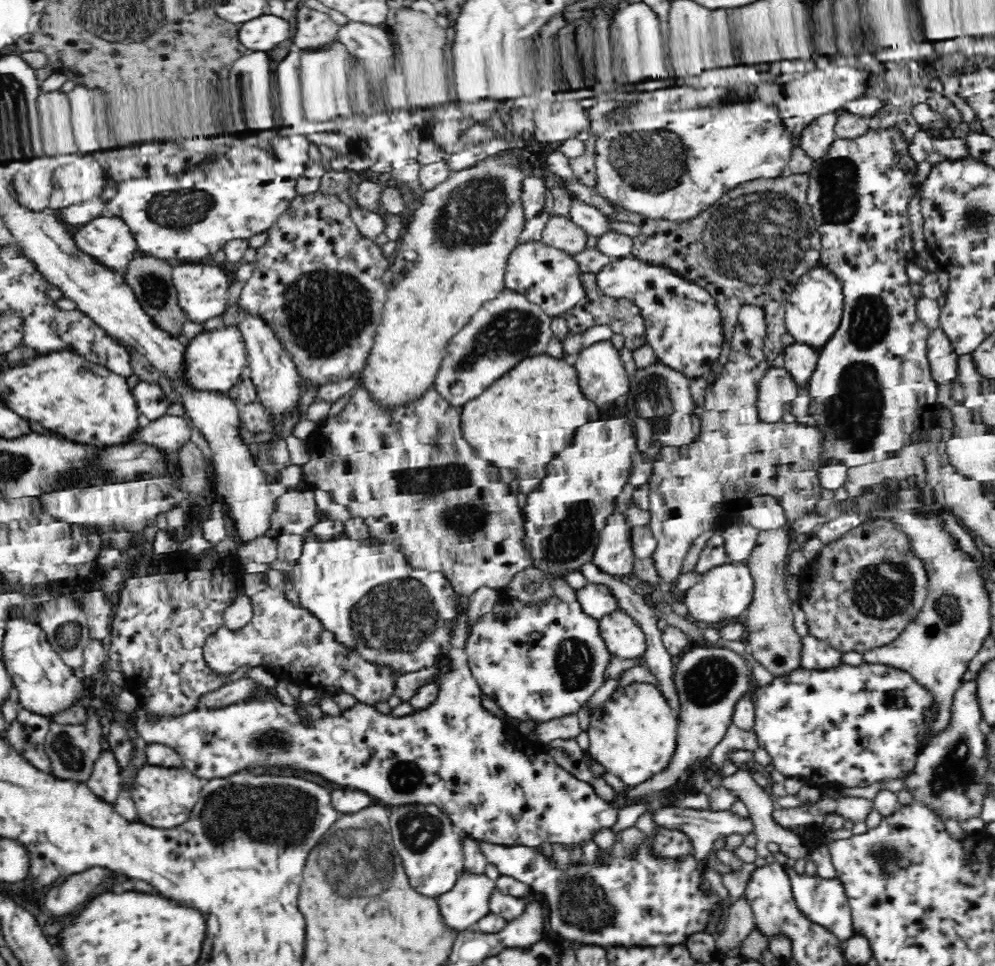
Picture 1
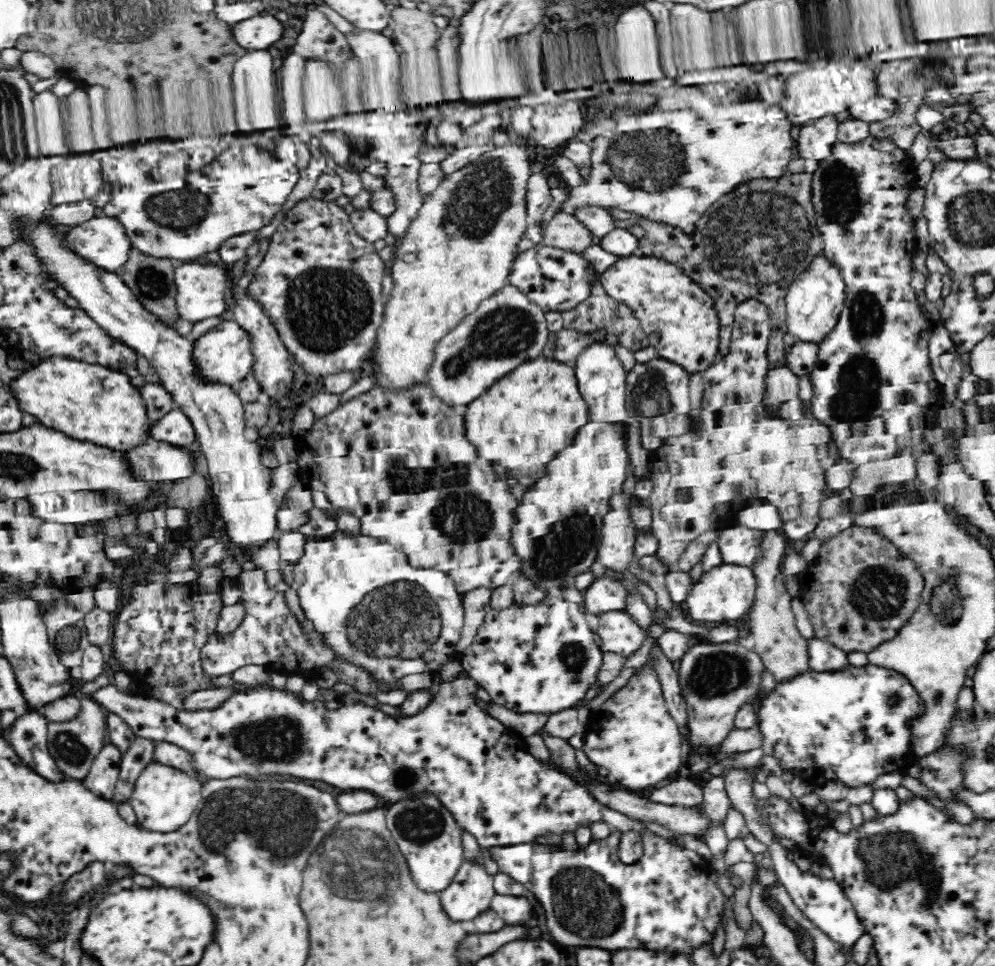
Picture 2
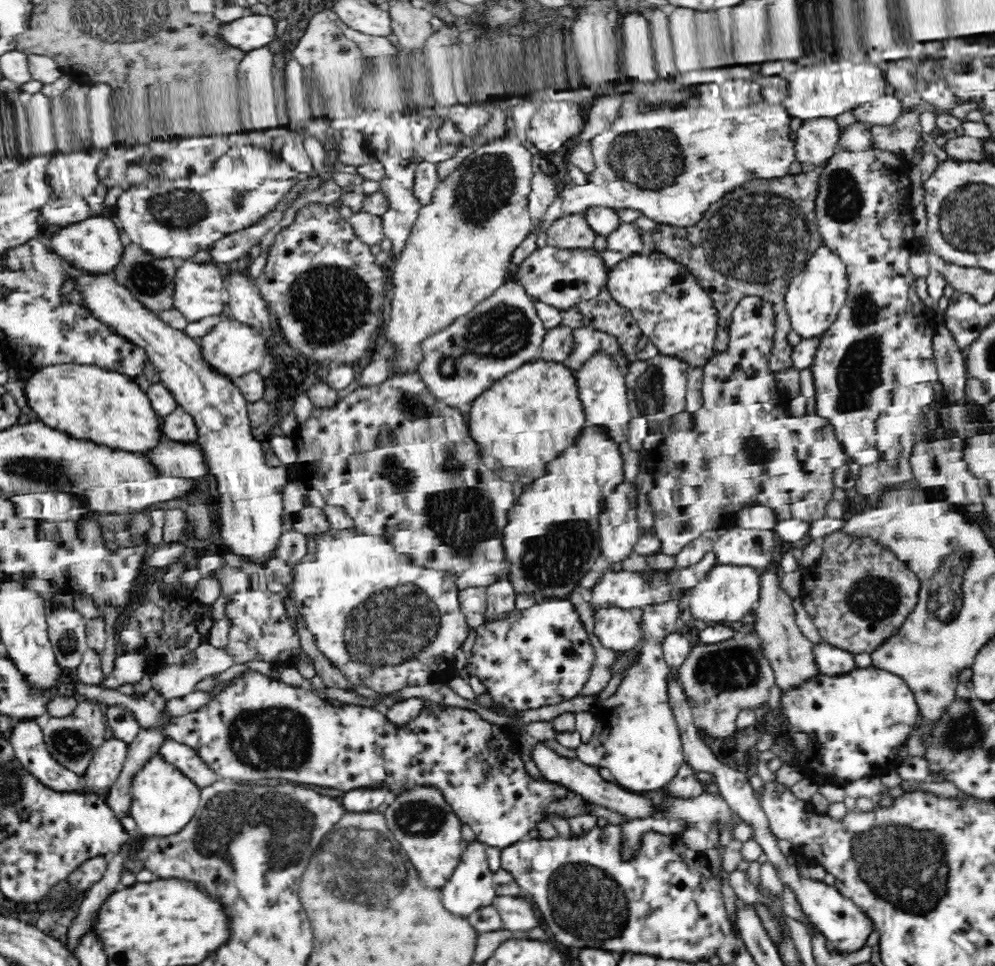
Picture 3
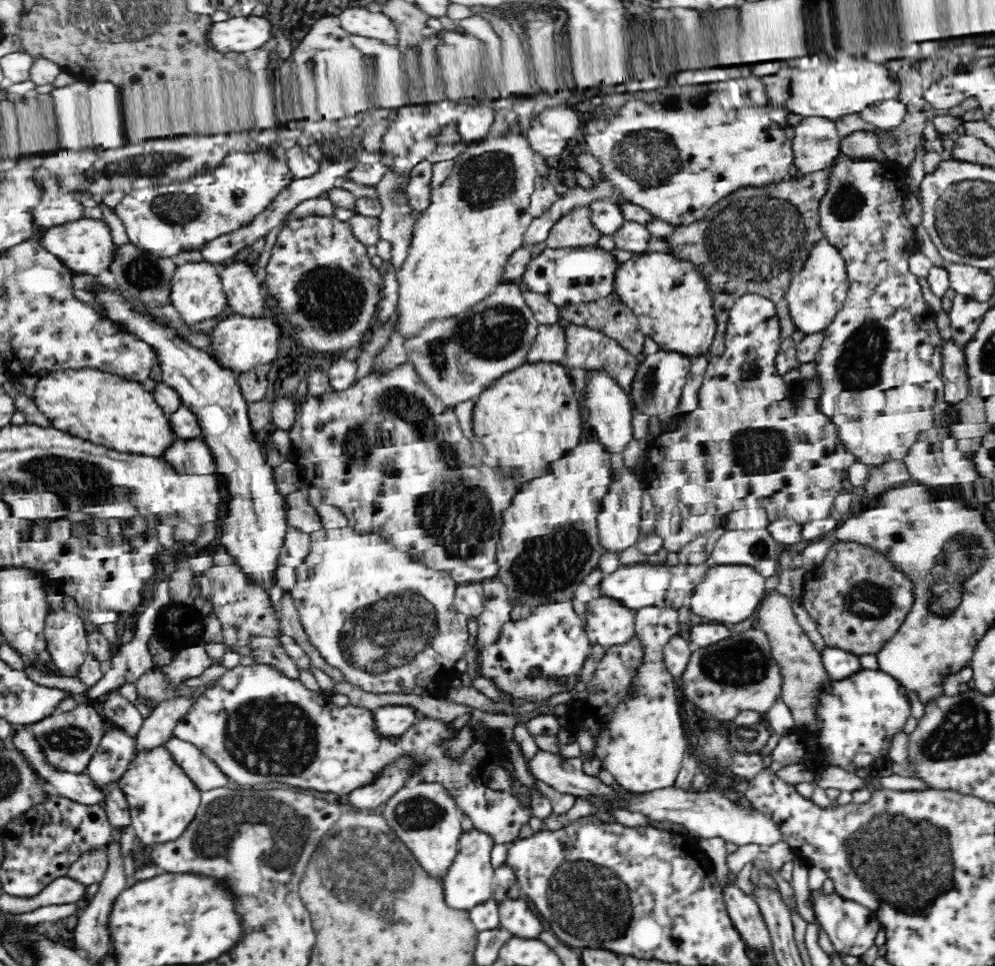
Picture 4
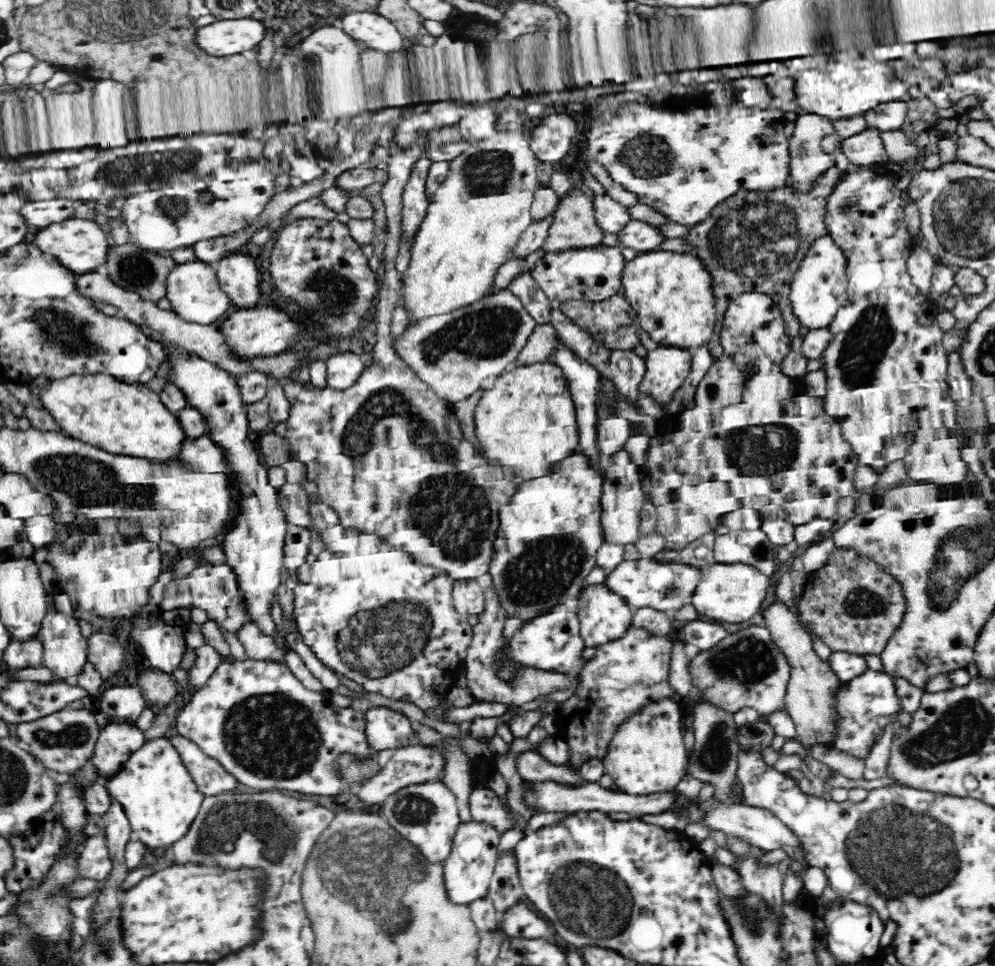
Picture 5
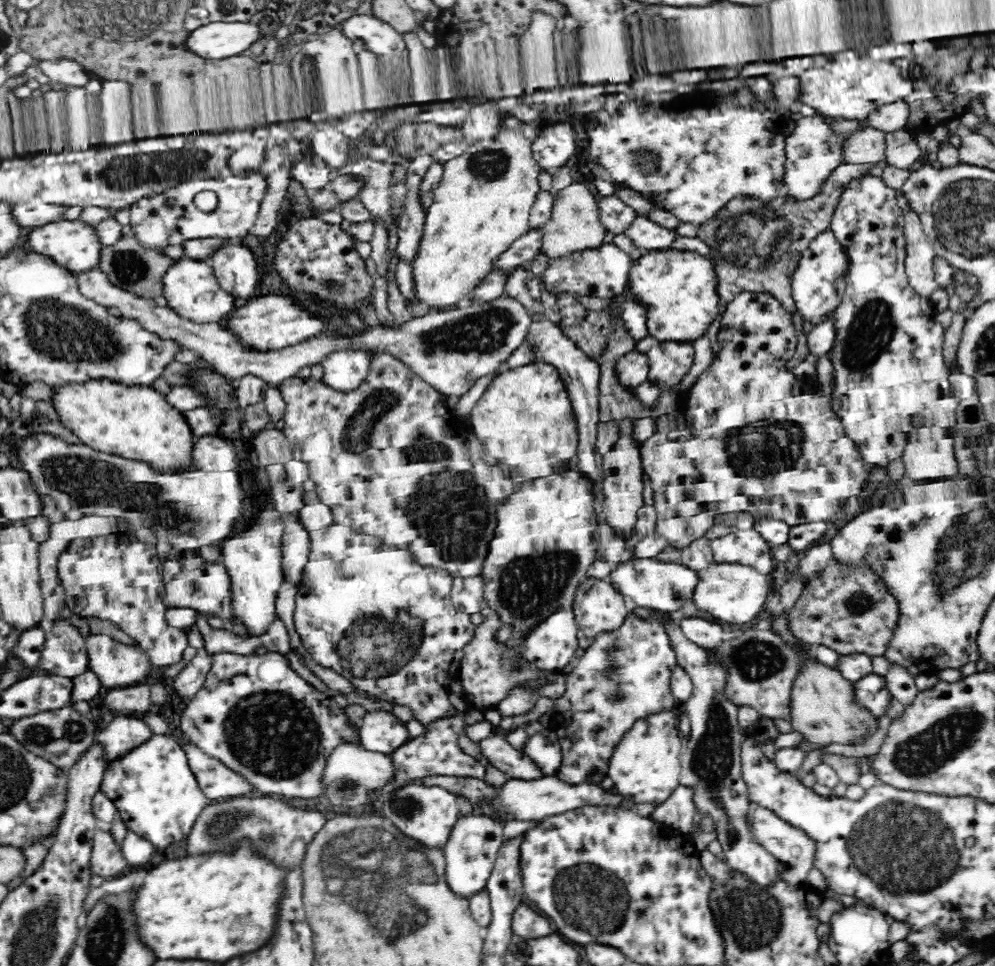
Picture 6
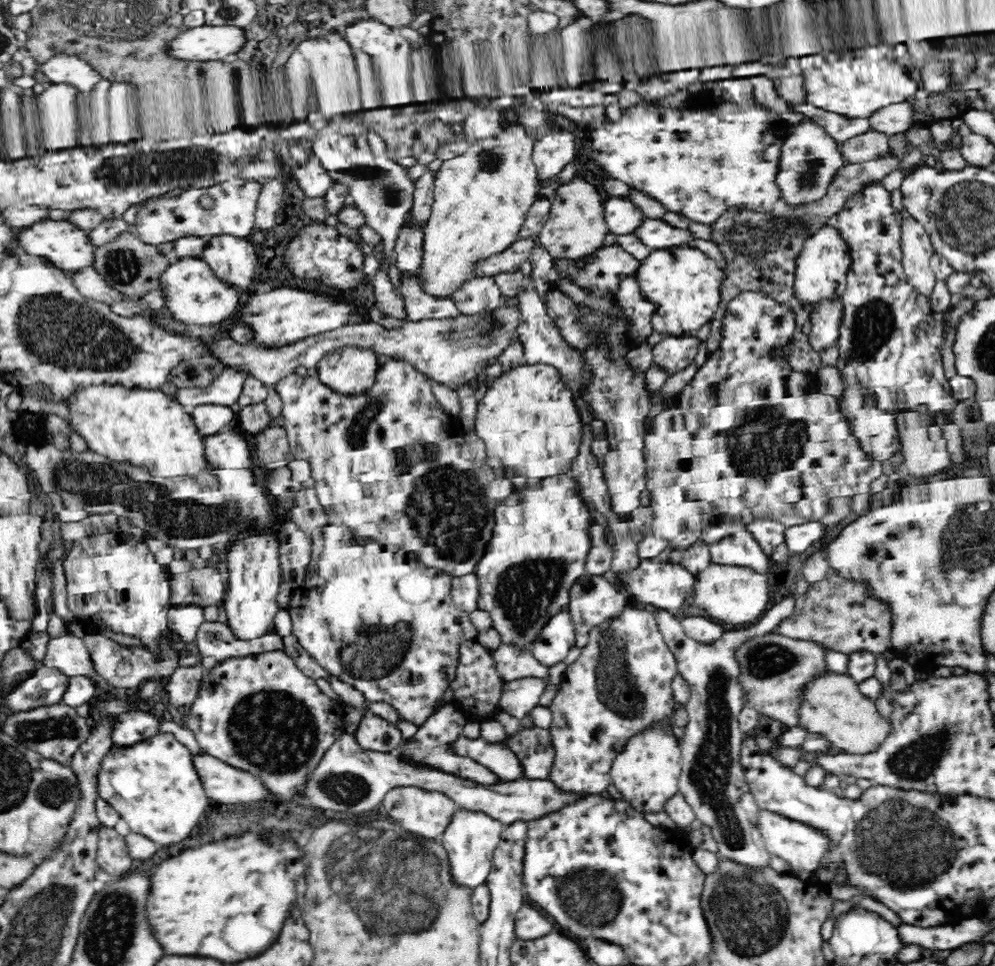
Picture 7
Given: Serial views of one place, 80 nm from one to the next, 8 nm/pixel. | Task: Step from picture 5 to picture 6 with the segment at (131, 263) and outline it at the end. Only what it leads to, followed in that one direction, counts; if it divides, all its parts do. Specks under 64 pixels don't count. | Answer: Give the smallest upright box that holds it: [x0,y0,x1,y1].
[99,234,176,299]

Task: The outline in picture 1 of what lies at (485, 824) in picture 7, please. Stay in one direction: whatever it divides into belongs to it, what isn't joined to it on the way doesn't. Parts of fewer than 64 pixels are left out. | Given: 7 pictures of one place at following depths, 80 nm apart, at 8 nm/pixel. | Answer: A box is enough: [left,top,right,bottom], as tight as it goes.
[436,872,495,932]

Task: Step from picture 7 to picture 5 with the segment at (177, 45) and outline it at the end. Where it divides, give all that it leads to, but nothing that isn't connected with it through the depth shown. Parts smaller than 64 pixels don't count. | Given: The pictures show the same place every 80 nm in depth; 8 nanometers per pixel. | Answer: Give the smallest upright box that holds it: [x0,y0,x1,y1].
[199,17,266,56]

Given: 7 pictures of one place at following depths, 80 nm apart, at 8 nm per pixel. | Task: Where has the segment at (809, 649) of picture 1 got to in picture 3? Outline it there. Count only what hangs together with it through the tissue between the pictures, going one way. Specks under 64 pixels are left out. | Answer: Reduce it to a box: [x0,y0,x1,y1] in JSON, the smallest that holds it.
[813,640,856,675]

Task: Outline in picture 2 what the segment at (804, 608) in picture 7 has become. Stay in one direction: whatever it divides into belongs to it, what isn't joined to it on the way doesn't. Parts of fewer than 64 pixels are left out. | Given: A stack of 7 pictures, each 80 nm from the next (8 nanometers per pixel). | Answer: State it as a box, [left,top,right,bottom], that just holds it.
[798,526,924,653]

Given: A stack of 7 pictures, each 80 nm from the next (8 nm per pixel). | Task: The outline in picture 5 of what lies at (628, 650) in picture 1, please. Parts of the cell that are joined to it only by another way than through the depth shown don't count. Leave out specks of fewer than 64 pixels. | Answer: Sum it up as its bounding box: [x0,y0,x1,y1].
[576,584,633,648]

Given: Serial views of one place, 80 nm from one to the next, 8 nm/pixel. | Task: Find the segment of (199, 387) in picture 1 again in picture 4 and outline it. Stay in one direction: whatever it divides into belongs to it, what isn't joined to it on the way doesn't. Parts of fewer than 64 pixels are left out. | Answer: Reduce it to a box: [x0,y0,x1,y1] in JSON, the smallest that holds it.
[208,313,282,374]

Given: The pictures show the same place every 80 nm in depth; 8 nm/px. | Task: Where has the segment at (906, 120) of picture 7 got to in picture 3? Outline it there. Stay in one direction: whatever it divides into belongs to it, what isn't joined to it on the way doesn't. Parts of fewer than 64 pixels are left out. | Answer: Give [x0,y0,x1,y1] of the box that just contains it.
[851,94,902,125]

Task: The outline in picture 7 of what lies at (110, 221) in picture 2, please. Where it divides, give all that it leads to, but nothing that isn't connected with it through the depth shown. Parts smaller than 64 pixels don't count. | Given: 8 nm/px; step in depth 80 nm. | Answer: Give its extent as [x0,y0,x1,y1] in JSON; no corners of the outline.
[18,219,97,274]

